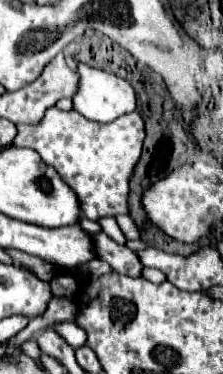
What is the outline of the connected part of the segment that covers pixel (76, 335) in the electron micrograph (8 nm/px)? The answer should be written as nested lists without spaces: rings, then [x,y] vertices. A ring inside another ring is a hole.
[[[62,322],[62,324],[56,324],[54,330],[58,330],[68,342],[72,348],[80,348],[86,344],[86,332],[78,326],[78,324],[70,324],[70,322]]]

